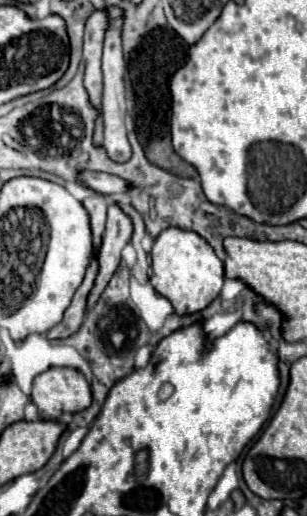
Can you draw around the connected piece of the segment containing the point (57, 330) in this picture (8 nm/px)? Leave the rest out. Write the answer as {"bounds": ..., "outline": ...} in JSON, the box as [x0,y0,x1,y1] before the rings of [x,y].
{"bounds":[47,259,97,341],"outline":[[[93,259],[91,265],[87,267],[85,279],[83,279],[81,287],[77,289],[71,305],[67,307],[67,311],[65,311],[65,315],[63,315],[63,321],[57,323],[57,325],[47,333],[47,339],[51,339],[51,341],[53,341],[53,339],[65,339],[65,337],[73,335],[73,333],[81,327],[81,323],[83,323],[83,319],[85,319],[87,295],[89,295],[89,291],[91,291],[91,287],[93,287],[95,275],[97,275],[97,259]]]}

